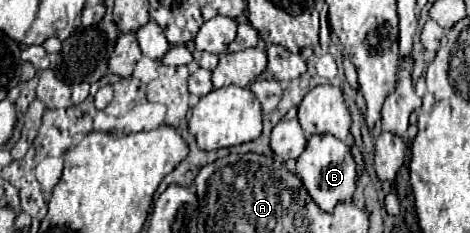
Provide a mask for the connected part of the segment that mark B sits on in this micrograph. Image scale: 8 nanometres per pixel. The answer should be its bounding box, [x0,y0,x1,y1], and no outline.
[297,134,357,212]

